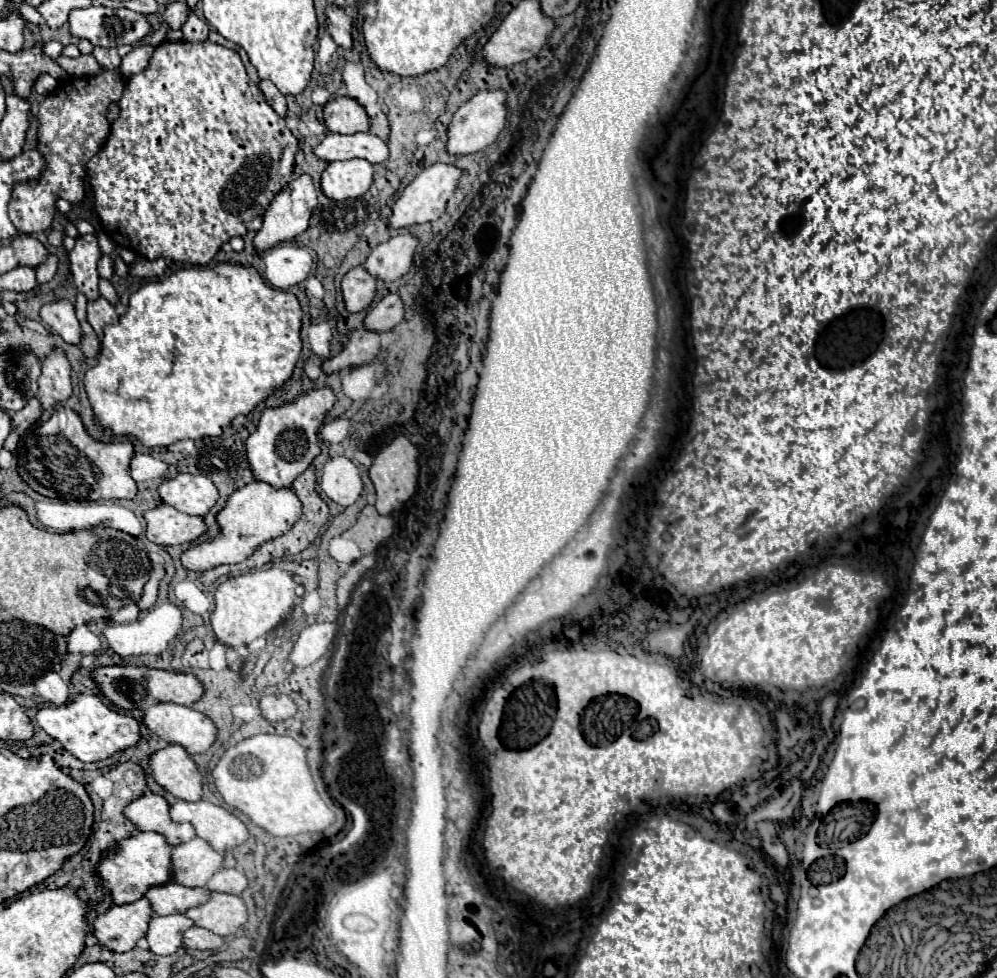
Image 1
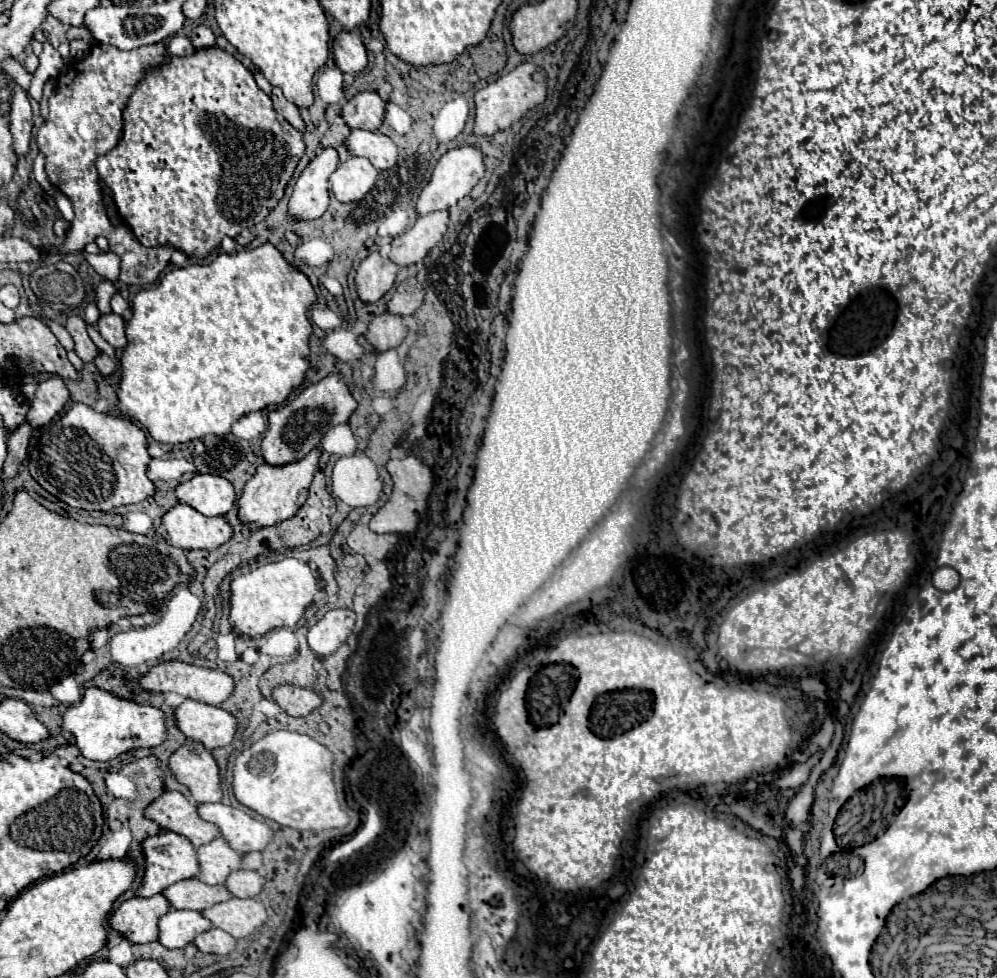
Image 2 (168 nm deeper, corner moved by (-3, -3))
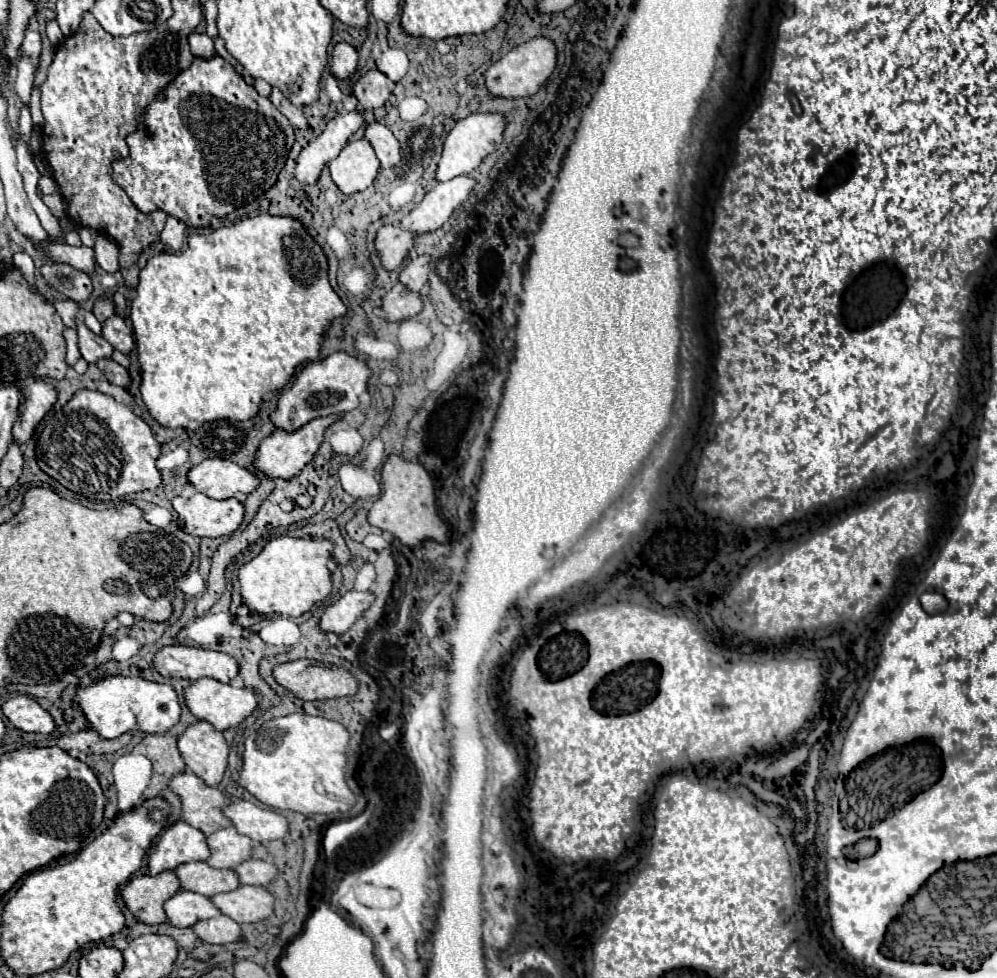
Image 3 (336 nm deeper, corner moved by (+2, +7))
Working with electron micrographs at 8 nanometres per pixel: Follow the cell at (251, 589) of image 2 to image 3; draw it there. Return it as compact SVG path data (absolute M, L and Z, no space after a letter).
M279 536L271 540L253 560L239 568L239 584L243 604L251 616L301 616L313 604L321 602L331 592L331 572L327 562L331 560L331 542Z

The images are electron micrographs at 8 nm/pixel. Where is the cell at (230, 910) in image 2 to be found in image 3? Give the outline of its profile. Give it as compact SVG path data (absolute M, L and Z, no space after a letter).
M239 886L233 892L211 896L211 902L237 924L259 922L273 914L273 896L263 886Z

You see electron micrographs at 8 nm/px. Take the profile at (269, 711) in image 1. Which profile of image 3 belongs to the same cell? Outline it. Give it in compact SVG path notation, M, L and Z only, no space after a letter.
M297 660L279 664L273 670L275 680L299 700L327 700L355 694L355 678L341 668L327 668L315 660Z

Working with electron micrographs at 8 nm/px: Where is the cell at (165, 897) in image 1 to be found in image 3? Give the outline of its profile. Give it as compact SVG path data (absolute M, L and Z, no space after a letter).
M205 862L181 864L173 872L179 878L181 890L191 890L207 898L219 892L229 892L239 888L239 882L233 870L217 870L207 866Z

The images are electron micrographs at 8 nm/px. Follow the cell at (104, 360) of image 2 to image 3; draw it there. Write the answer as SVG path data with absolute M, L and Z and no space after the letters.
M101 358L101 360L97 360L97 368L107 376L107 380L109 380L111 384L121 386L121 388L125 388L125 386L129 384L129 374L127 374L127 370L125 370L123 366L119 366L115 360L111 360L111 358Z

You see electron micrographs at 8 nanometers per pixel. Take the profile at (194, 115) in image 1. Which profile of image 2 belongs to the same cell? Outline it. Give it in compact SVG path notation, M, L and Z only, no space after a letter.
M218 46L212 48L202 48L196 50L192 56L168 56L168 64L158 68L154 74L148 74L136 88L136 92L130 96L128 106L124 110L124 134L114 150L108 154L100 156L96 162L98 174L104 180L104 184L112 192L112 200L118 208L118 214L122 220L132 228L134 236L144 244L144 246L162 246L162 244L172 244L174 248L186 252L188 256L194 258L206 258L220 242L224 236L238 236L244 228L252 228L258 222L262 222L268 212L278 204L278 200L284 196L284 188L288 180L294 174L294 168L304 154L304 142L302 136L296 128L292 128L282 116L278 116L272 108L272 100L256 86L254 76L228 52L220 50Z

